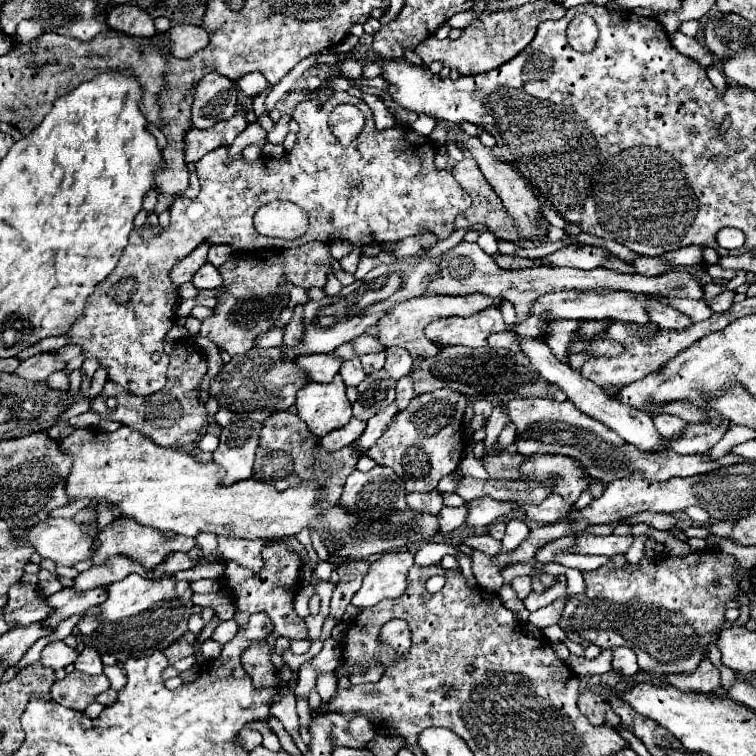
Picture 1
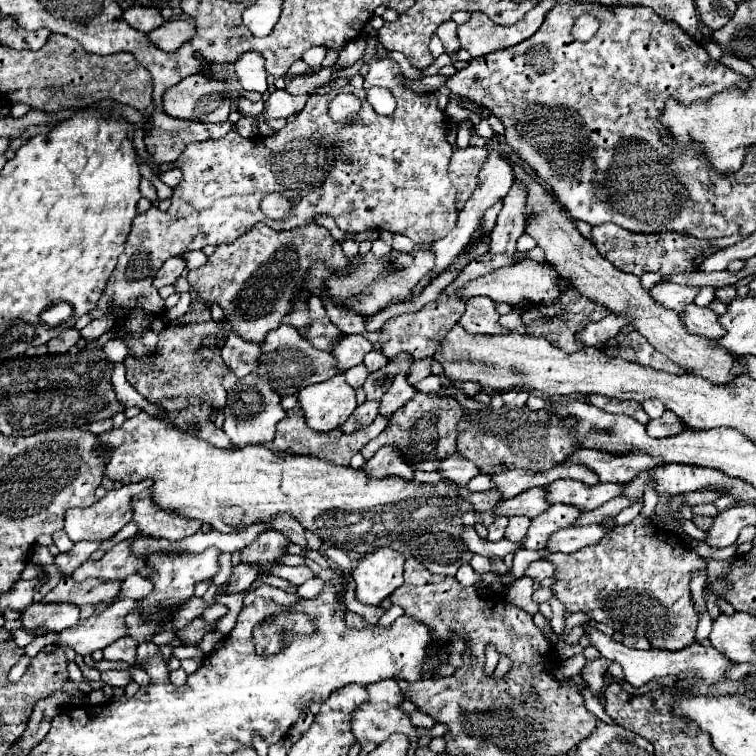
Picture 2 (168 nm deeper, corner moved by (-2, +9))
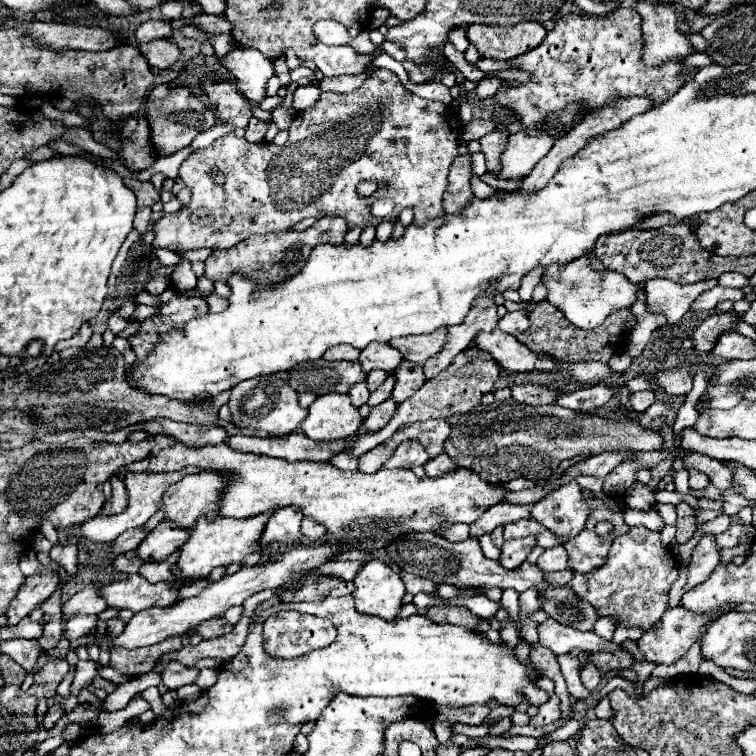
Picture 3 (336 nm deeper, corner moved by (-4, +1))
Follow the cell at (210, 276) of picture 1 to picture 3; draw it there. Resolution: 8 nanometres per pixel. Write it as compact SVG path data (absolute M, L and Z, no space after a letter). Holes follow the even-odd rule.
M158 249L156 251L156 257L162 261L162 265L166 267L176 267L180 261L182 261L182 255L178 253L172 253L172 251L166 251L166 249Z

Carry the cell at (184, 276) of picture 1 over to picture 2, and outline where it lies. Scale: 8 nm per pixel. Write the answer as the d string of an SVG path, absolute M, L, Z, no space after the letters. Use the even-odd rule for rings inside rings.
M170 257L170 259L158 269L158 273L156 273L156 277L154 277L154 287L160 289L160 287L164 287L164 285L172 285L172 283L184 273L184 269L186 269L186 263L184 263L180 257Z

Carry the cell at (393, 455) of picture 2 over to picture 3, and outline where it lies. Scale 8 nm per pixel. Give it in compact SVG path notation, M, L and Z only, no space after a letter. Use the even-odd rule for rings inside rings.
M404 441L394 455L384 463L384 467L398 467L398 469L412 469L414 465L424 465L428 455L418 441Z

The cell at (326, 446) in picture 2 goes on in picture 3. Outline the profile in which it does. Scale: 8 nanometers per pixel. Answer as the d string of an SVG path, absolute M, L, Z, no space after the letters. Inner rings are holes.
M472 345L468 351L458 353L448 369L444 369L440 375L428 379L418 389L418 393L414 393L408 401L402 401L398 405L396 413L392 415L392 421L388 421L388 425L384 425L384 429L380 429L376 433L360 433L360 435L348 437L346 439L346 449L342 453L352 455L352 457L358 459L366 451L370 451L376 445L388 441L404 425L412 425L416 421L426 421L426 419L436 419L436 417L452 417L452 415L458 415L458 413L468 413L472 407L476 407L480 403L482 395L492 391L494 381L498 379L498 375L500 375L500 367L492 359L492 355L486 353L486 351L480 351L476 345Z

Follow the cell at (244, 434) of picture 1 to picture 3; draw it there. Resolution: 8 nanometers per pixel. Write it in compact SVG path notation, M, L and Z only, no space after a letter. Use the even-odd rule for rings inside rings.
M274 375L254 377L234 385L228 407L236 429L256 429L268 433L270 437L282 437L286 433L292 433L308 415L308 411L298 405L298 393L286 381L276 379Z

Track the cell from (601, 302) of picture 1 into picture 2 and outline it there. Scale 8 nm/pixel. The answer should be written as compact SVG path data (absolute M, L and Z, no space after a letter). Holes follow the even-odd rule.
M662 283L662 285L654 285L650 289L652 297L660 303L666 305L668 309L674 309L678 313L682 313L686 309L686 305L690 305L694 301L694 297L698 295L702 287L690 287L690 285L676 285L676 283Z

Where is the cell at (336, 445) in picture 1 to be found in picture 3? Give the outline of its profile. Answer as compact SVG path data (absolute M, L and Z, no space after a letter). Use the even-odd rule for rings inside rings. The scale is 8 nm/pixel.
M386 399L384 403L380 403L380 405L372 407L372 409L370 409L370 415L368 415L368 417L362 421L360 431L372 433L372 431L382 429L382 427L384 427L384 425L390 421L390 417L392 417L394 409L396 409L396 403L394 403L392 399Z

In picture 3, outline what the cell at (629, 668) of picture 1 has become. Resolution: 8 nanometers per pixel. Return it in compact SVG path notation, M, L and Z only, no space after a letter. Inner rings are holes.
M724 605L722 609L704 613L704 615L688 613L684 607L668 609L668 613L664 613L662 621L656 623L656 627L652 627L648 633L644 633L636 641L638 649L644 653L646 661L670 665L678 657L682 657L690 649L690 645L698 639L698 631L706 623L708 617L712 617L724 609L730 609L730 607L734 607L734 605Z

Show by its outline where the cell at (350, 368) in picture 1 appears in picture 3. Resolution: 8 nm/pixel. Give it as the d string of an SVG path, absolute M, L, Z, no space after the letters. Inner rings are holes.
M360 381L360 383L352 385L352 389L348 391L348 395L350 395L354 407L364 405L364 403L368 401L368 395L370 395L370 391L368 391L368 387L366 387L366 381Z

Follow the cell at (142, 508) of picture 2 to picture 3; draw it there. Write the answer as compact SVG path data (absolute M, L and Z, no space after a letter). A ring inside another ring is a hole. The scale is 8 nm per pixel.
M212 471L186 475L176 485L170 485L162 497L164 519L176 523L180 529L190 529L200 517L212 521L222 485L226 485L226 481Z

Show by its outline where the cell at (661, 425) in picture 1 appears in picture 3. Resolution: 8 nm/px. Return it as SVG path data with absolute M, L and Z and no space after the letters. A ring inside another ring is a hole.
M638 391L638 393L632 393L632 395L630 395L630 405L632 405L632 409L638 411L638 413L646 411L652 403L654 403L654 395L648 393L648 391Z

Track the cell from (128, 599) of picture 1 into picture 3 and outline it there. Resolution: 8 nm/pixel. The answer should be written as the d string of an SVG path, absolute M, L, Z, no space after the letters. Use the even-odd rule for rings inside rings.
M264 513L260 517L250 517L250 519L230 519L230 517L216 517L212 523L208 523L204 517L196 521L196 525L190 529L188 541L180 547L180 557L178 557L178 567L182 571L182 581L188 585L198 579L206 579L212 569L224 567L230 563L240 563L246 555L258 551L256 539L260 537L270 513Z

